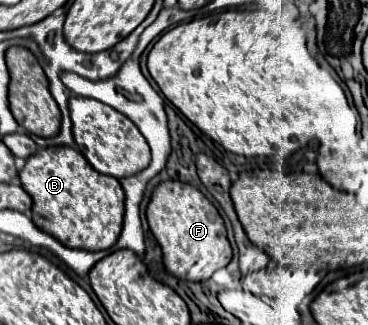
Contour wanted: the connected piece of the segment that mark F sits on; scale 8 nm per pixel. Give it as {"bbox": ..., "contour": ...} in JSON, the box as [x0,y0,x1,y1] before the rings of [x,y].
{"bbox":[147,183,233,281],"contour":[[[159,183],[147,205],[147,221],[155,239],[161,245],[165,269],[179,279],[205,281],[217,269],[225,267],[231,261],[233,251],[219,211],[199,189],[189,183]]]}

